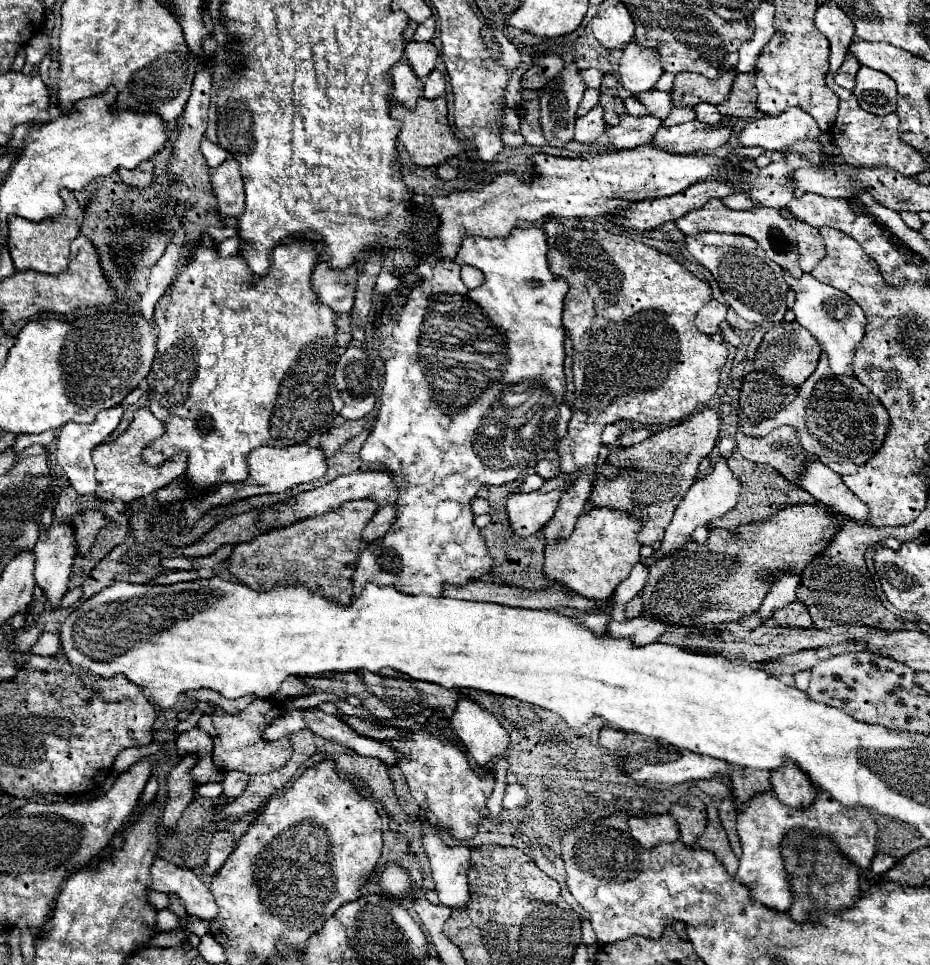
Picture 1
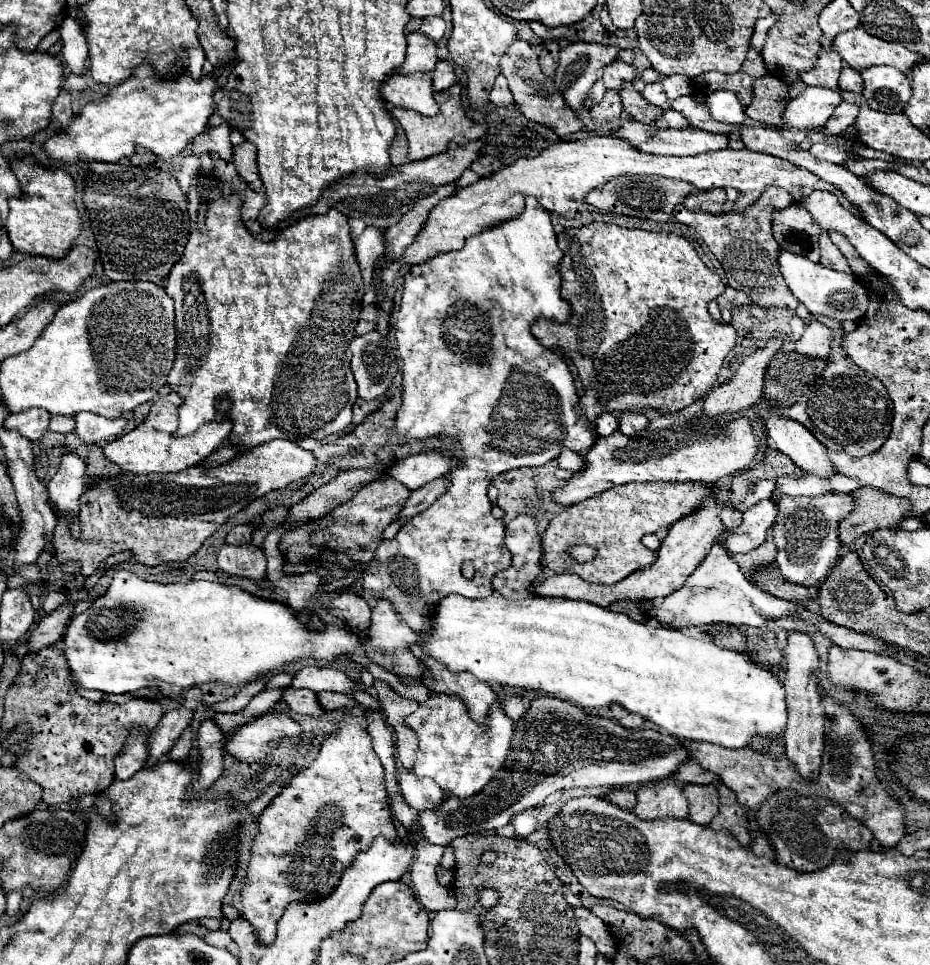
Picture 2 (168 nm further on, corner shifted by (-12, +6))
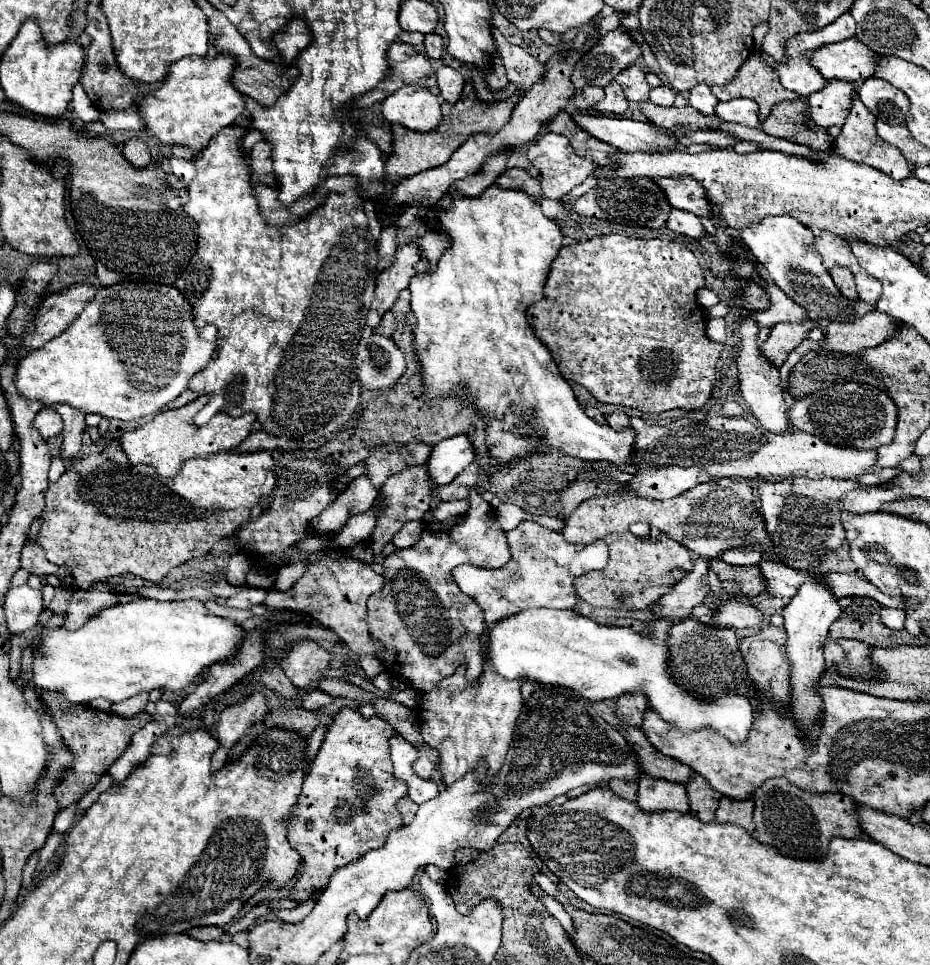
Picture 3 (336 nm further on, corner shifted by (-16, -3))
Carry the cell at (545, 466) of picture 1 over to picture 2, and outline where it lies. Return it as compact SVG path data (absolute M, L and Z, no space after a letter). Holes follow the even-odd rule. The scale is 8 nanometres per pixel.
M562 450L562 454L558 456L558 466L564 468L564 470L572 470L572 472L578 472L582 466L584 466L584 458L572 450Z

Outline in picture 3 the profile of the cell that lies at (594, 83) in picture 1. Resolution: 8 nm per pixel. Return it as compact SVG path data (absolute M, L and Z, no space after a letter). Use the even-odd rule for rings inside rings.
M632 65L624 71L620 71L620 75L616 77L616 81L622 85L626 99L630 103L642 103L648 101L648 83L646 83L646 71L638 65Z

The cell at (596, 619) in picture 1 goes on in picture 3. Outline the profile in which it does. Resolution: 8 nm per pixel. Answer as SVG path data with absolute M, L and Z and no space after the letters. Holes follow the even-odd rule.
M698 559L694 561L692 573L678 581L672 593L660 597L660 601L650 607L650 611L656 619L686 619L690 615L690 609L708 597L708 591L704 589L708 585L704 585L704 581L708 581L708 565L706 561Z

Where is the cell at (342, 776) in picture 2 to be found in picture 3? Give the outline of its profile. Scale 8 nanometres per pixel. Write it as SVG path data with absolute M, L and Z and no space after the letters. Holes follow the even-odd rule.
M348 707L336 713L334 723L328 727L316 759L310 763L310 771L302 787L304 791L298 799L298 807L294 809L288 821L288 843L302 855L302 875L292 887L292 895L298 903L304 903L312 893L320 893L338 869L358 861L368 851L384 847L388 833L402 825L402 817L396 803L406 797L408 787L394 777L388 743L388 739L394 735L396 729L378 715L366 719L358 709Z

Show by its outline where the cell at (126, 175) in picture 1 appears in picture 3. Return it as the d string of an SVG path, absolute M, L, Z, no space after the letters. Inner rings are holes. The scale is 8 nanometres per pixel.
M132 137L124 143L122 153L124 153L124 157L128 157L134 163L134 167L144 167L152 161L148 145L142 139L136 139L136 137Z

